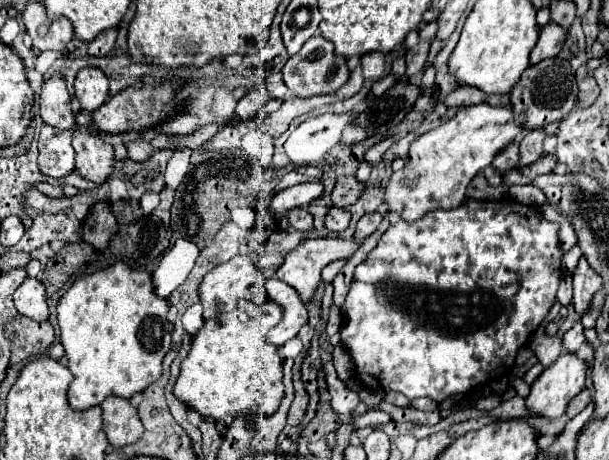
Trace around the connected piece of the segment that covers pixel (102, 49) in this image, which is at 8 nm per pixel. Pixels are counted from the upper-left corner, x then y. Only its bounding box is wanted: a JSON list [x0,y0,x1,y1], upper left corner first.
[88,29,116,57]

